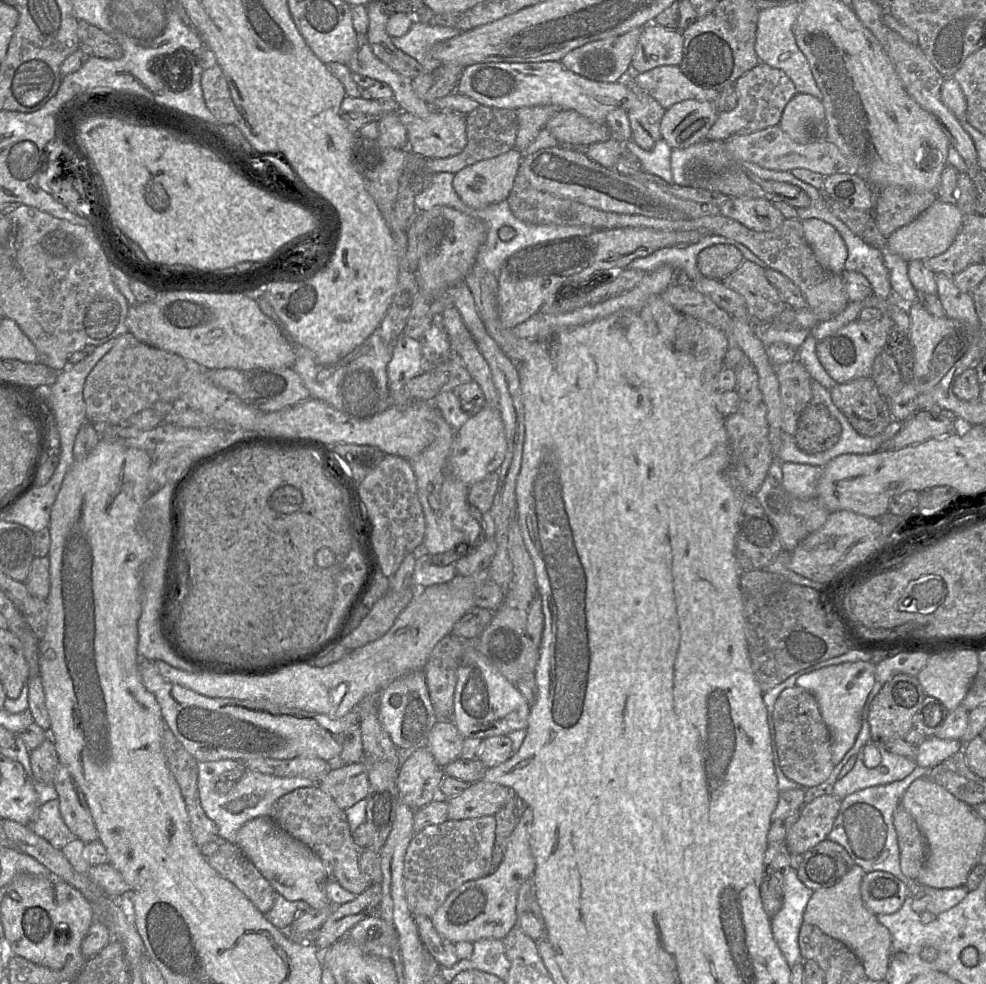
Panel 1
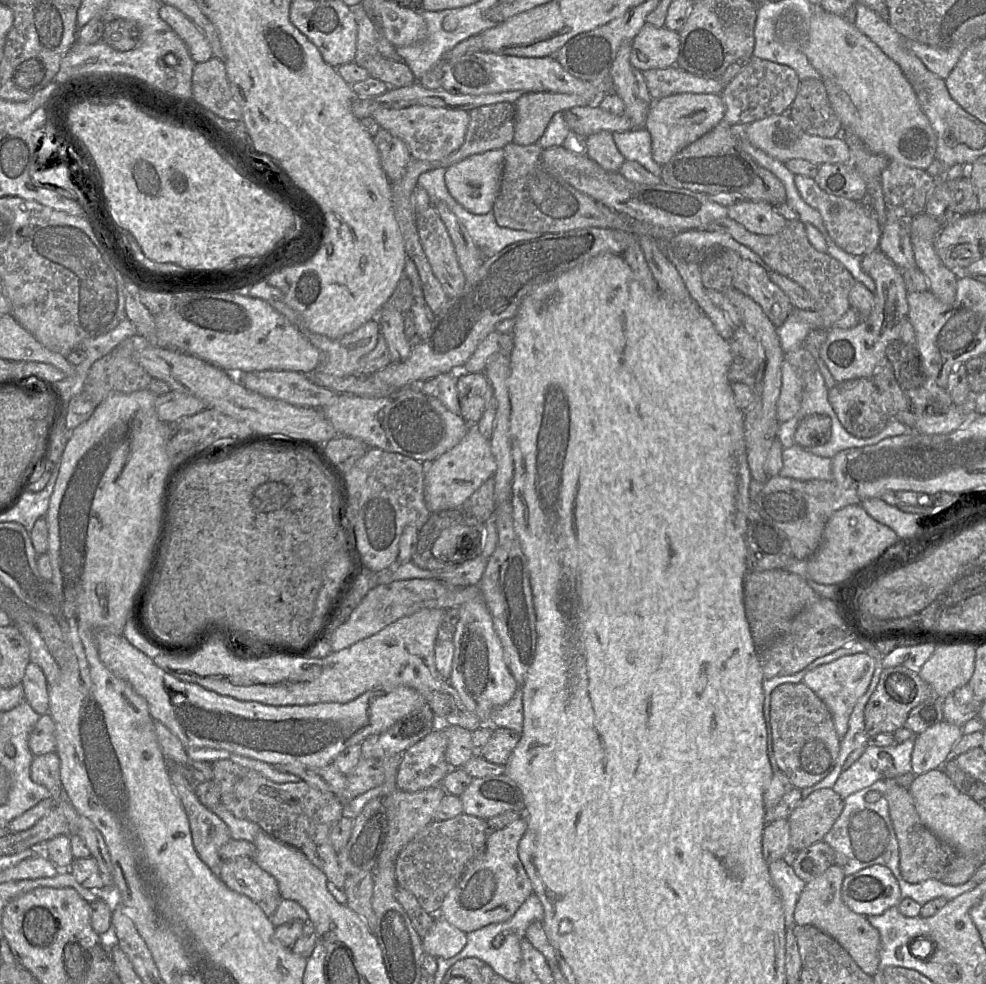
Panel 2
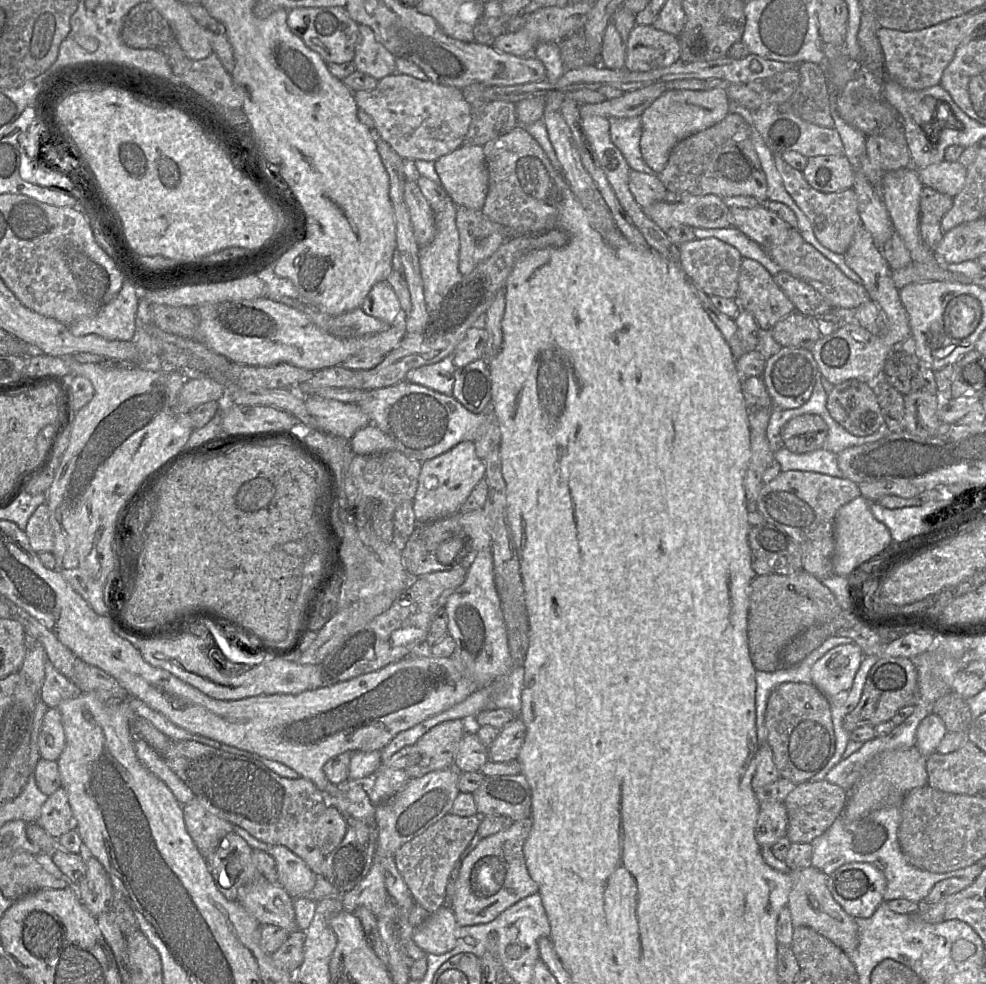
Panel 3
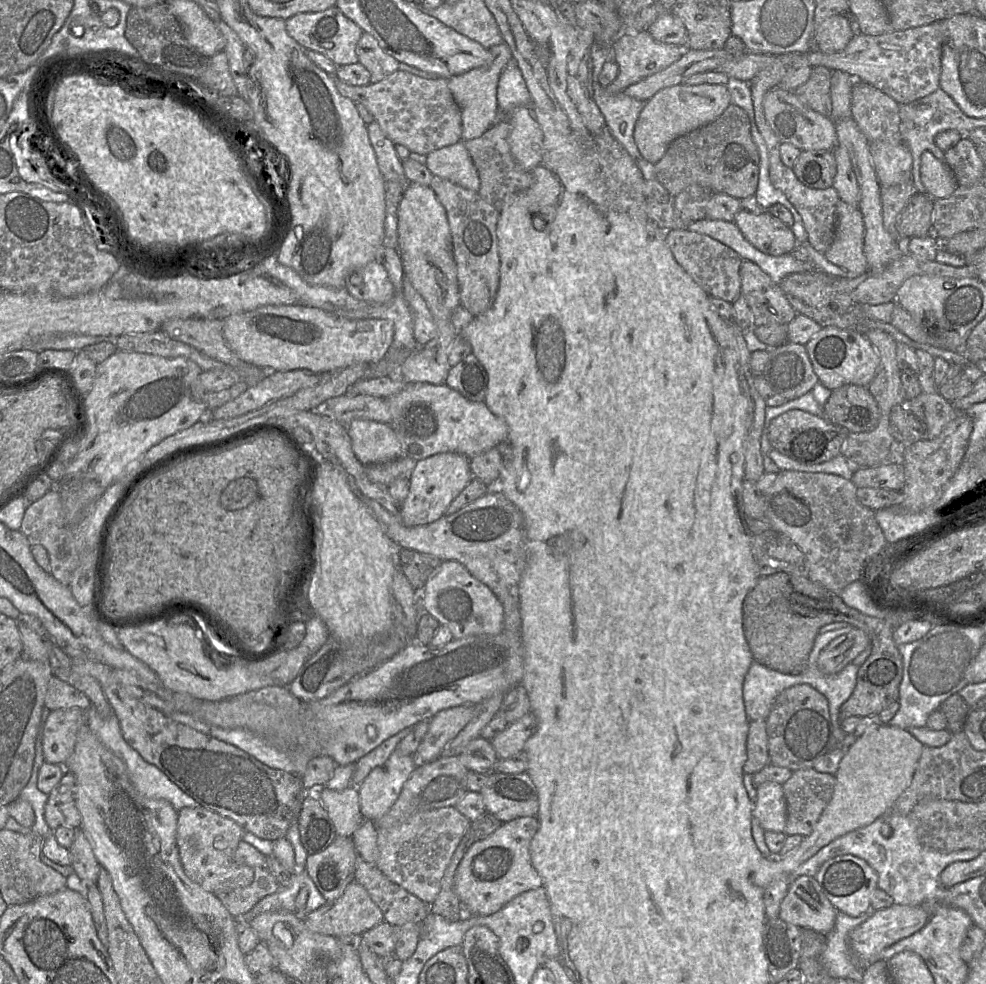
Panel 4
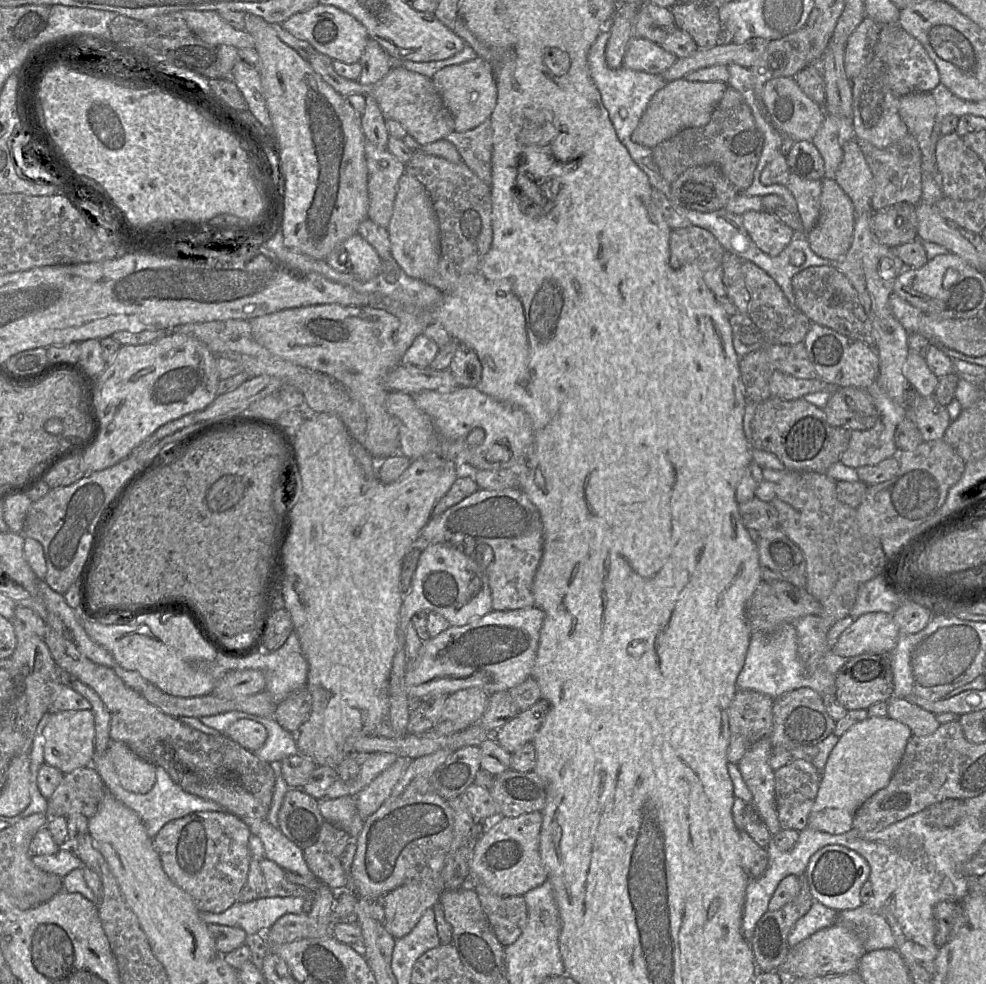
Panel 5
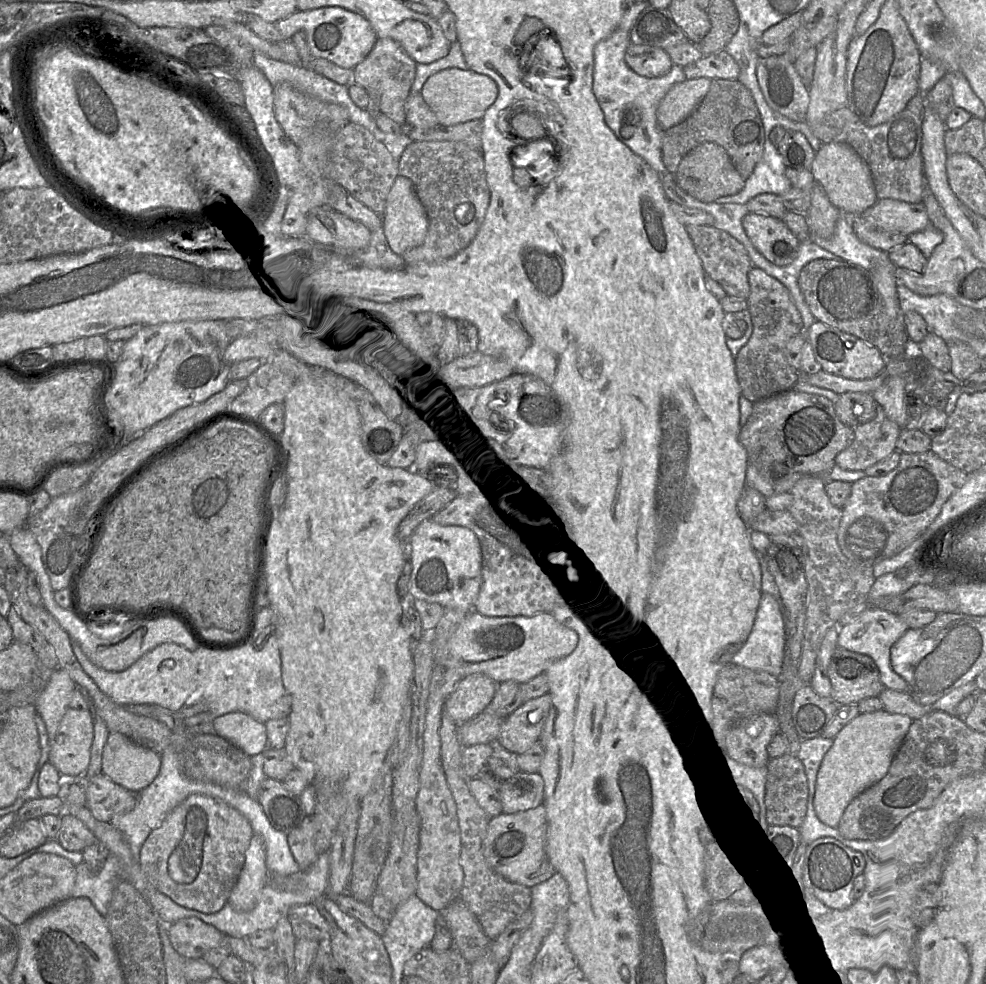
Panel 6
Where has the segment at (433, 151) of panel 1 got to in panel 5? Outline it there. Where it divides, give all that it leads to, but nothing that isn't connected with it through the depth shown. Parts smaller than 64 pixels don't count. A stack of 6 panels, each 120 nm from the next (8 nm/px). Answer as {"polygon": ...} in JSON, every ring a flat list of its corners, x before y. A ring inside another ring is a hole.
{"polygon":[[315,52,308,60,311,67,337,93,347,97,354,94,372,96,378,103,385,120,398,121,420,146,444,139,454,131,454,120,445,107,439,93,435,89,432,79,401,66,395,66,380,81,364,86,358,81,348,80,333,69,332,60,319,52]]}

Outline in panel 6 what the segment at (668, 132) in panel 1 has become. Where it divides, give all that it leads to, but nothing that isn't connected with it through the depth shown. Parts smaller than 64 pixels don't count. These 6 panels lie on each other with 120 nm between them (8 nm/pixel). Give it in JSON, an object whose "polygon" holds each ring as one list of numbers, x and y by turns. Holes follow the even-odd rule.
{"polygon":[[695,78,675,84,661,100,656,118,661,130,684,121,699,105,708,93,711,84,709,78]]}

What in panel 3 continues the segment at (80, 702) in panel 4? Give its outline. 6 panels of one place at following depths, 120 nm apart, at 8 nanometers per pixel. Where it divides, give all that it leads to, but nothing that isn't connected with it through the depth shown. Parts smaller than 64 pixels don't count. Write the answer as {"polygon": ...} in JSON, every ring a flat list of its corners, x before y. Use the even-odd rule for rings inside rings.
{"polygon":[[47,659,45,665,45,679,39,695,49,708,57,708,66,699,75,698,83,692,66,676,61,674]]}

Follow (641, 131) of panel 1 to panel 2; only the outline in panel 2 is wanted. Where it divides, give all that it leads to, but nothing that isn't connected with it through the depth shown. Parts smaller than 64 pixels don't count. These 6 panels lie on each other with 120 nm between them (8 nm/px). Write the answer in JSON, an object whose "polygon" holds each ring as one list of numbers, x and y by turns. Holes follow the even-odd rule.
{"polygon":[[626,42,620,47,612,63,610,76,614,85,613,92,619,95,624,102,624,114,633,123,633,128,639,129,645,128,647,115,654,100,649,94,644,73,636,69,630,62,631,49,631,42]]}

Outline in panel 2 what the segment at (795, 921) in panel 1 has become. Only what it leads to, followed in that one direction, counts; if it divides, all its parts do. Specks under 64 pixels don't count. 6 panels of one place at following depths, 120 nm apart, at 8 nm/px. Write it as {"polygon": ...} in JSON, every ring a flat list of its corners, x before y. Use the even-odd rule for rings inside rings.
{"polygon":[[783,859,772,862,768,867,772,884,783,906,785,931,793,929,796,925,794,920,795,906,806,883,795,874,793,868]]}

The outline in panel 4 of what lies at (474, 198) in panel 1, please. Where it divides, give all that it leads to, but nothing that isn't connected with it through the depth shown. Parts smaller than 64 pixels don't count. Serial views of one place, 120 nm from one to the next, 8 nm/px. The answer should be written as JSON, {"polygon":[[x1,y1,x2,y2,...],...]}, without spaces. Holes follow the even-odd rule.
{"polygon":[[463,141,434,150,426,158,426,166,434,176,465,189,479,191,479,175]]}

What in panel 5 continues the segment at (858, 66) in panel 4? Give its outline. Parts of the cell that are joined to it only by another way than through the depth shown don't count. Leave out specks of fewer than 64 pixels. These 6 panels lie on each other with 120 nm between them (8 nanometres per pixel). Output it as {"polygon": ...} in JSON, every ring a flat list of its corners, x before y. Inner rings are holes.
{"polygon":[[899,25,881,29,872,51,886,61,889,87,898,97,911,93,931,92,940,83,938,68,923,45]]}

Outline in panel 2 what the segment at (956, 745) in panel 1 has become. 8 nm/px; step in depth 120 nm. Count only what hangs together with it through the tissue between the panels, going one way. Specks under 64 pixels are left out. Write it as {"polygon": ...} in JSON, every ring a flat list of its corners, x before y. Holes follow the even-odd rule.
{"polygon":[[944,720,918,734,911,758,914,775,940,768,951,757,953,746,963,734,961,727]]}

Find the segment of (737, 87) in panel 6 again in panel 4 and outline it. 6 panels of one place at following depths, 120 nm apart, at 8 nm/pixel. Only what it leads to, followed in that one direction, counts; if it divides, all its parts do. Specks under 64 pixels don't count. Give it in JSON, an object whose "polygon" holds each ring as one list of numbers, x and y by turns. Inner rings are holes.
{"polygon":[[731,103,713,122,672,141,654,168,656,179,673,197,691,185,699,185,740,200,755,194,759,164,750,119,742,108]]}

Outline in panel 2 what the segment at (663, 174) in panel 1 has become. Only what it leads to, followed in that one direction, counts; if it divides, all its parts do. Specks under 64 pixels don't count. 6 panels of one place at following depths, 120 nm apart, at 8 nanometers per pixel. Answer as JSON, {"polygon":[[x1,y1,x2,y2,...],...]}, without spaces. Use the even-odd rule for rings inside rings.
{"polygon":[[633,128,612,133,614,142,627,161,636,161,655,176,660,177,662,166,652,157,651,136,646,128]]}

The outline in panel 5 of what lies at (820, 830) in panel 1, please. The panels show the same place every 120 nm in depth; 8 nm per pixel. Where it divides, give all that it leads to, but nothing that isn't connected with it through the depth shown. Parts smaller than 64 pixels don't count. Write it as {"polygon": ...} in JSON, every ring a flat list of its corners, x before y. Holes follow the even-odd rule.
{"polygon":[[793,759,774,772,777,813,783,830,798,832,808,827,809,816,821,783,821,774,810,762]]}

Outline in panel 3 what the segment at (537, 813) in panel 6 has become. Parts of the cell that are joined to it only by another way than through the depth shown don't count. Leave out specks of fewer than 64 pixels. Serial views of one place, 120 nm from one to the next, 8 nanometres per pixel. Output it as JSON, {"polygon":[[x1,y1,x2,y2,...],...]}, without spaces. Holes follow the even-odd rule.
{"polygon":[[531,817,525,818,513,822,504,831,482,838,461,861,450,905,459,926,491,922,517,901,539,891,538,884,528,873,523,853,532,824]]}

